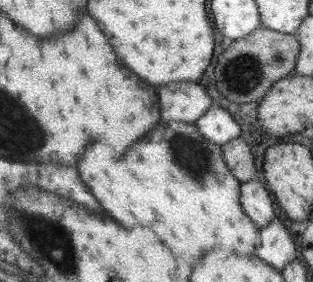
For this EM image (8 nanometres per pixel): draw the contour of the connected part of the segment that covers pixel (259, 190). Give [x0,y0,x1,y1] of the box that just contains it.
[239,179,275,230]

